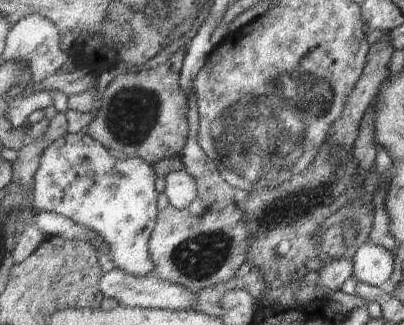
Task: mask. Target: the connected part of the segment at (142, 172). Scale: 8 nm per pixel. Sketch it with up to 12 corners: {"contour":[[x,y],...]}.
{"contour":[[90,134],[42,155],[32,215],[96,232],[114,267],[155,274],[156,172]]}

